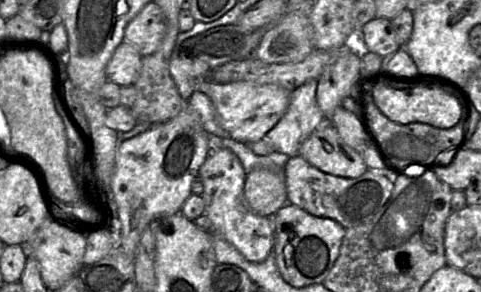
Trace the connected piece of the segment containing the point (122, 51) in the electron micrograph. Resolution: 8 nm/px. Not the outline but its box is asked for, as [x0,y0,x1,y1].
[106,41,142,86]

